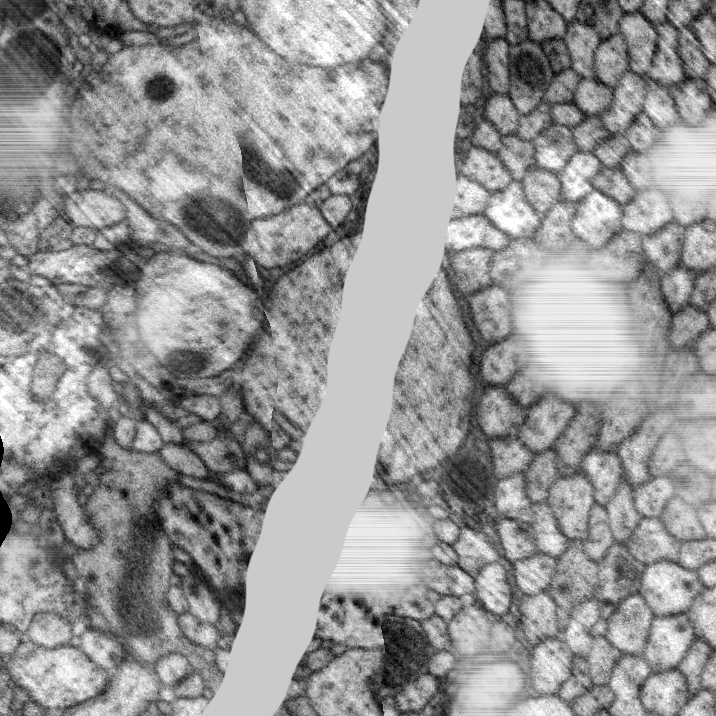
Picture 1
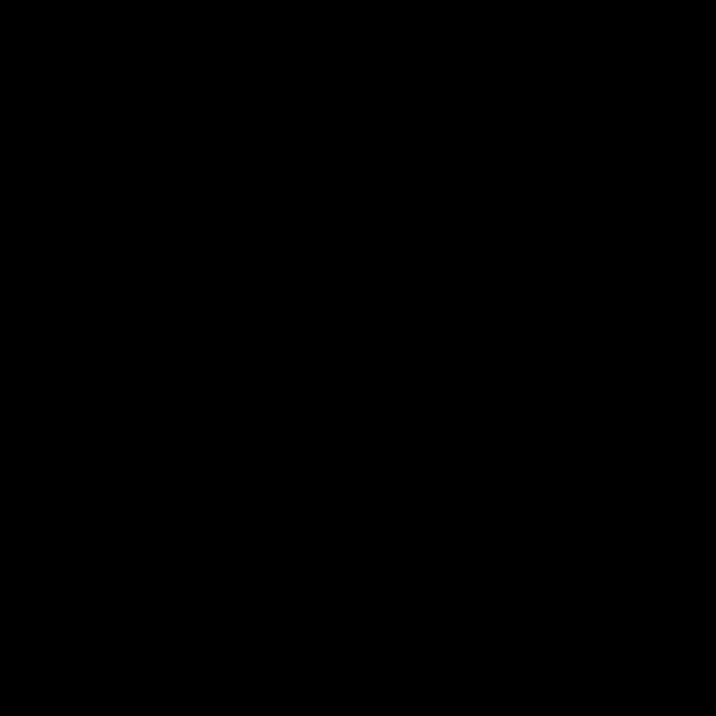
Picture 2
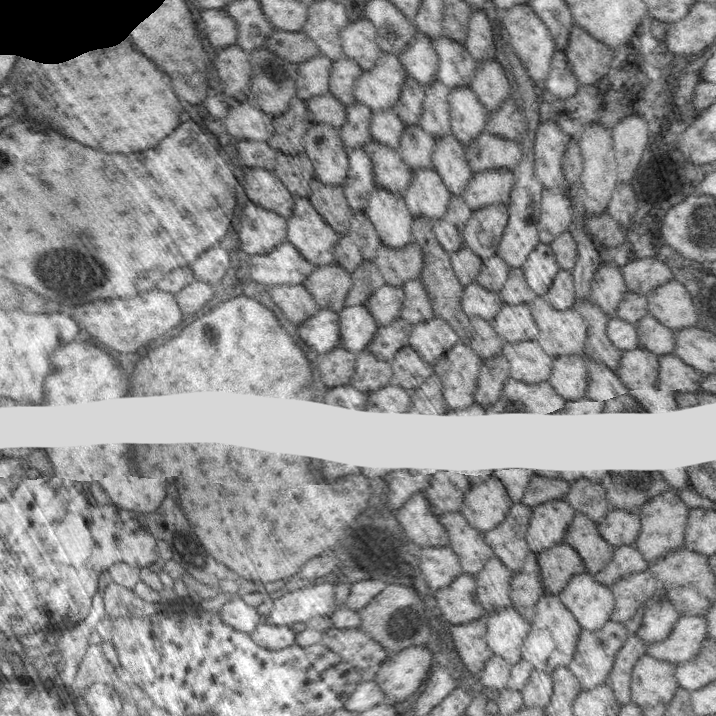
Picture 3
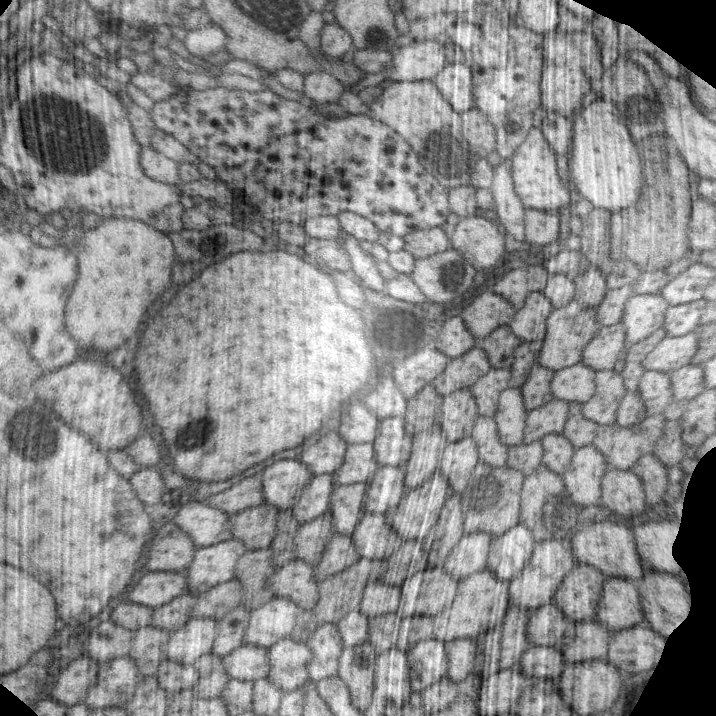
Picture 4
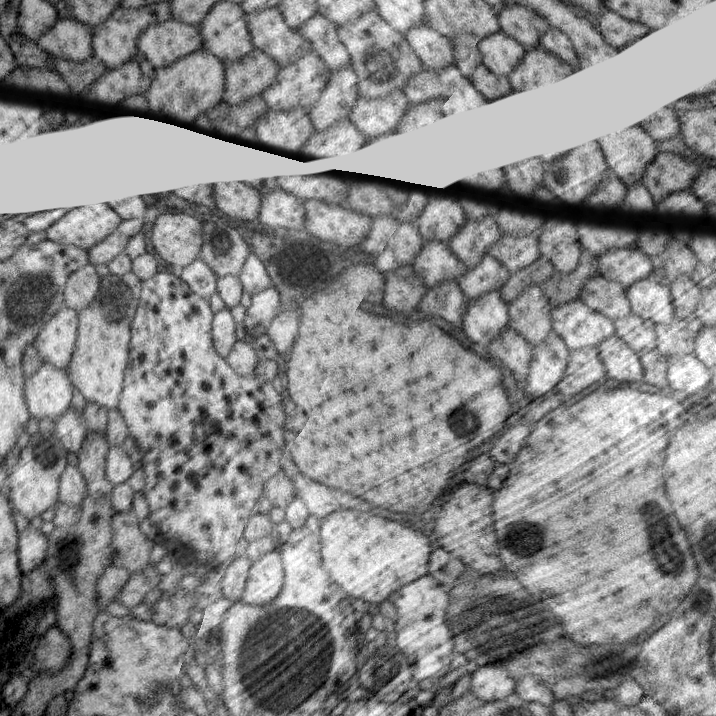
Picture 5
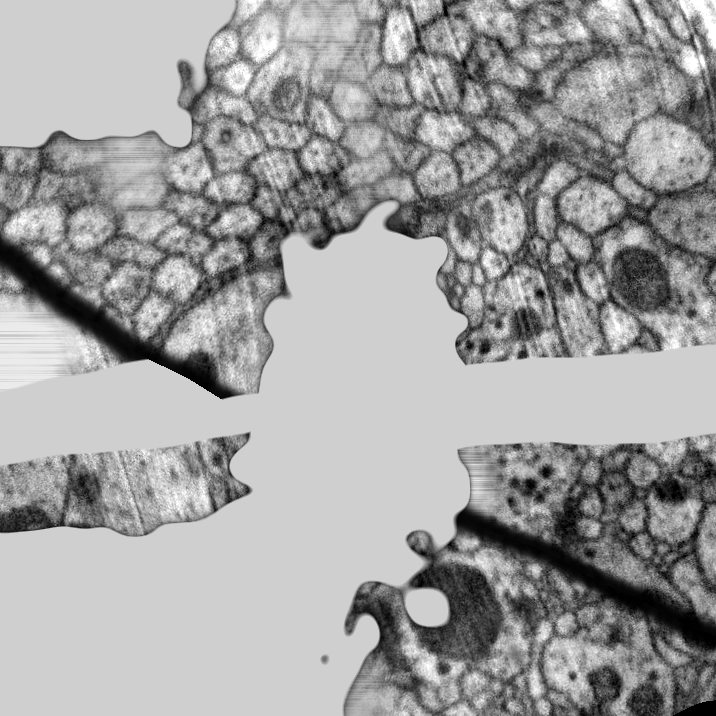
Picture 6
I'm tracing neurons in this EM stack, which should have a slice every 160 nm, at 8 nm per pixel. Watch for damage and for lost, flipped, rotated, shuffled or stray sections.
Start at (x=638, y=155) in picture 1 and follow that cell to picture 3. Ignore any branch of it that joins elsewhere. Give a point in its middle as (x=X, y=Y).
(x=414, y=149)

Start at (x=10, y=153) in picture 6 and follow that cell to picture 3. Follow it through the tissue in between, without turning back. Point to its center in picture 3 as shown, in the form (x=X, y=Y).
(x=486, y=153)

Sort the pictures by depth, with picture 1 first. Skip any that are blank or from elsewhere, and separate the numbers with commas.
1, 3, 4, 5, 6

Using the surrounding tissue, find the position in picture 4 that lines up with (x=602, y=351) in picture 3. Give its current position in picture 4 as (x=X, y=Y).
(x=547, y=602)

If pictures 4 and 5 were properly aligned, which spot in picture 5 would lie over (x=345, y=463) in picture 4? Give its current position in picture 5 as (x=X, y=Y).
(x=429, y=264)

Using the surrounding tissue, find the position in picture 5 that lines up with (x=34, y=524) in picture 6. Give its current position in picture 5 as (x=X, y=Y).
(x=712, y=545)

